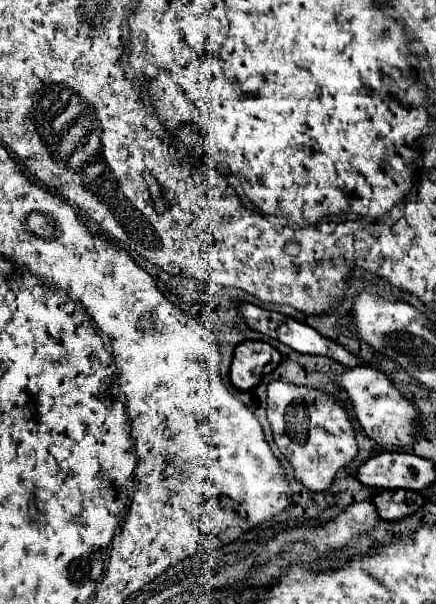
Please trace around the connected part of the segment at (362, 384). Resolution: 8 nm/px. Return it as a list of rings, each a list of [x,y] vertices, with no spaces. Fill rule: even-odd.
[[[357,365],[335,377],[335,385],[349,395],[349,403],[357,421],[361,423],[365,433],[379,445],[409,445],[417,435],[417,409],[391,385],[391,381],[381,371],[367,365]]]

